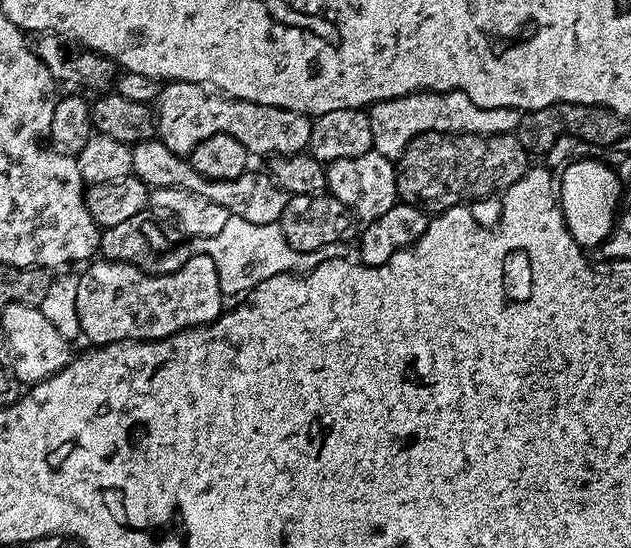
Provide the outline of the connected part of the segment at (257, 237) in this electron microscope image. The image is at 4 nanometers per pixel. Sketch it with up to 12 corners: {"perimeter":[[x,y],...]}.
{"perimeter":[[230,216],[200,240],[225,298],[279,274],[346,259],[341,243],[295,250],[280,223]]}

